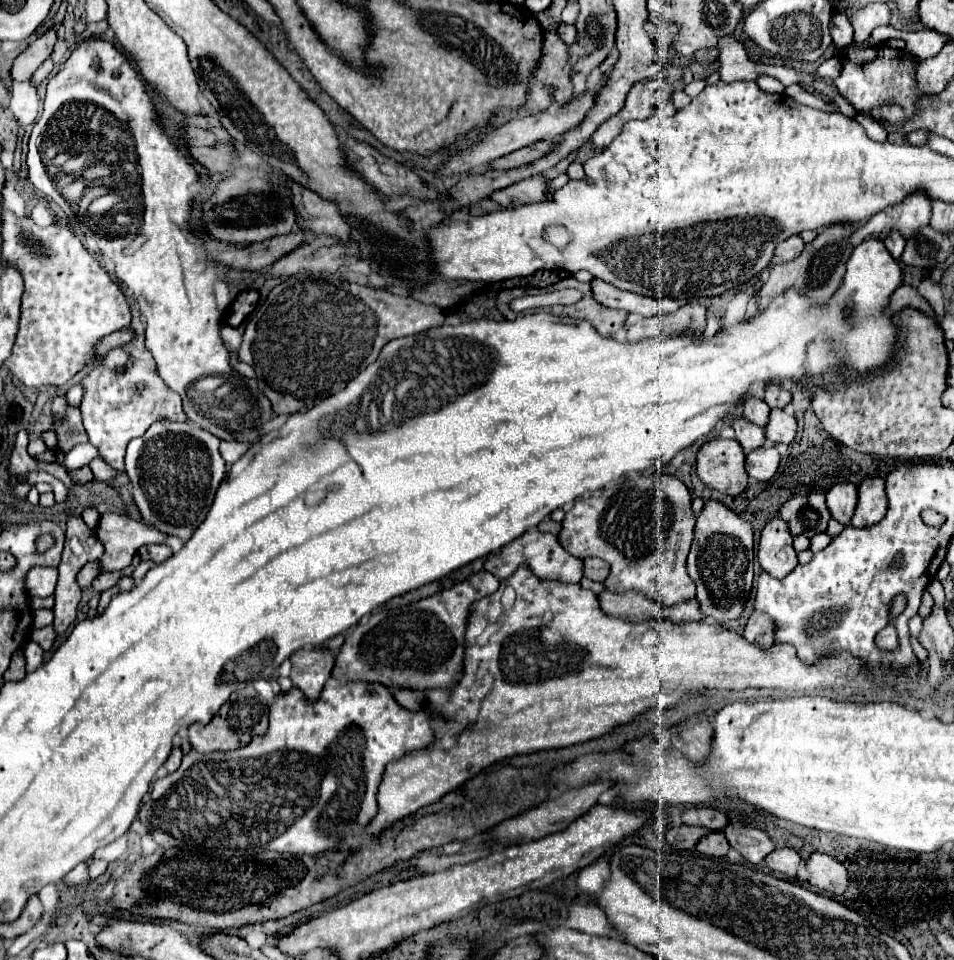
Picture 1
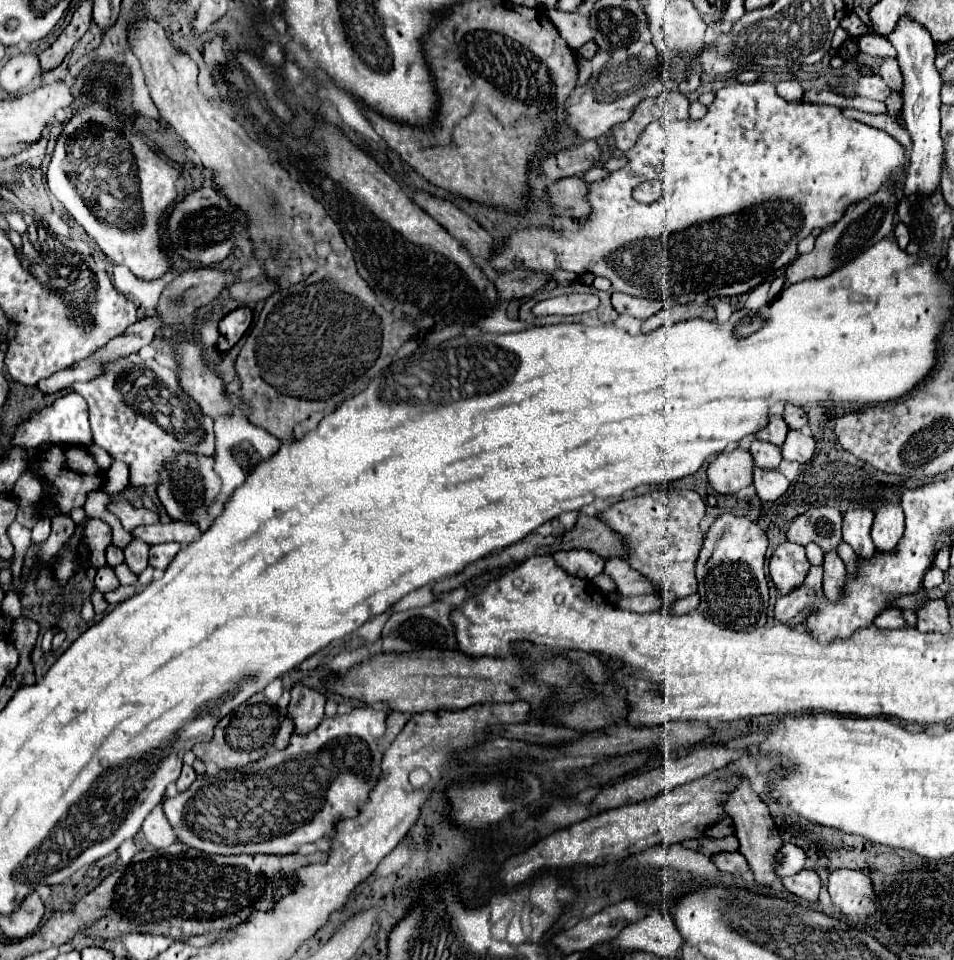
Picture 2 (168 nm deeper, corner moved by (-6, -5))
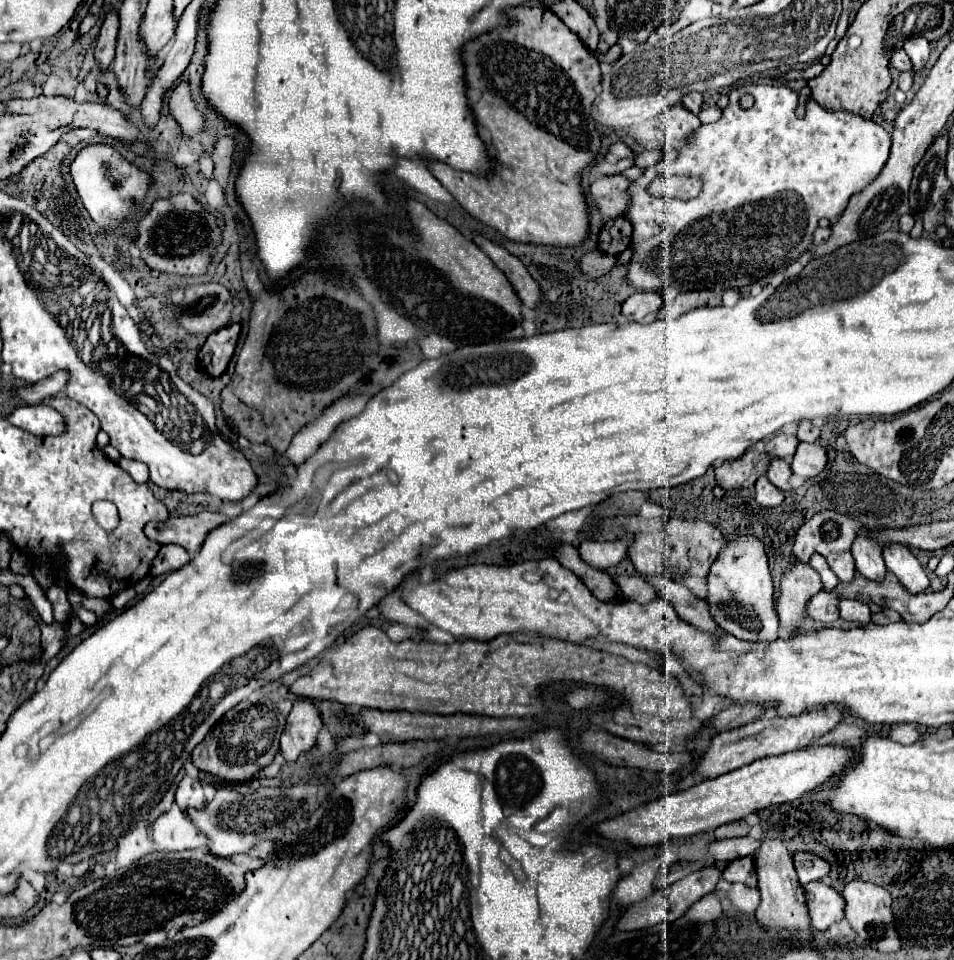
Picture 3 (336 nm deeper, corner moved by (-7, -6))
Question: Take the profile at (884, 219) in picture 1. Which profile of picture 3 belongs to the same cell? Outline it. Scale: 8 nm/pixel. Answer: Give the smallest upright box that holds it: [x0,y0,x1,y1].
[904,36,930,72]

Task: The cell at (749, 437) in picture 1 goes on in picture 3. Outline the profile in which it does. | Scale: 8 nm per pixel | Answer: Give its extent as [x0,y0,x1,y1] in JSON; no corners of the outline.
[766,458,792,492]

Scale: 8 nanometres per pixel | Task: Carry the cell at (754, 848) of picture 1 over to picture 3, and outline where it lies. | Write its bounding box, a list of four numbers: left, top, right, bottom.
[794,852,830,884]

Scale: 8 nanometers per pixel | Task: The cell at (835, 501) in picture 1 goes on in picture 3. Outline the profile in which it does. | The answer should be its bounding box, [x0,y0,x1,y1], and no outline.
[852,528,886,582]

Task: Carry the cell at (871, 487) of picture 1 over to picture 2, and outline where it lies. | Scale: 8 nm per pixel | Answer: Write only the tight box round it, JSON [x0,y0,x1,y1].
[871,501,903,551]

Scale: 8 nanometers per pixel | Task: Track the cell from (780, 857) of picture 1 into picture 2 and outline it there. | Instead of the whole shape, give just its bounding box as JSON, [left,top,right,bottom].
[783,869,821,901]

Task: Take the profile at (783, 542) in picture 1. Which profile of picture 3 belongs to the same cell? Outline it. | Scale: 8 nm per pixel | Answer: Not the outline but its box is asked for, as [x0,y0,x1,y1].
[776,562,822,638]

